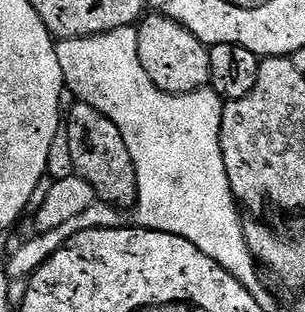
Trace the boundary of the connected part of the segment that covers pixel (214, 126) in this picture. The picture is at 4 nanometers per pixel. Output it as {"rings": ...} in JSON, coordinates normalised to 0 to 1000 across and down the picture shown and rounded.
{"rings":[[[433,87],[397,90],[387,103],[328,103],[298,122],[203,128],[193,141],[193,176],[200,186],[207,250],[220,260],[223,292],[230,298],[239,292],[252,304],[252,314],[272,314],[275,330],[305,337],[311,353],[325,353],[341,372],[364,378],[364,391],[377,391],[377,404],[390,404],[390,429],[410,436],[416,481],[430,481],[430,506],[443,519],[443,558],[449,561],[449,647],[430,679],[430,689],[449,702],[439,708],[459,728],[495,734],[498,744],[570,744],[580,756],[613,763],[626,776],[626,788],[639,788],[666,814],[695,821],[698,837],[731,853],[731,865],[767,875],[800,923],[843,929],[843,920],[856,910],[859,875],[852,869],[843,869],[846,875],[830,872],[836,837],[826,821],[810,814],[803,792],[803,728],[793,715],[777,718],[784,657],[774,641],[757,635],[744,545],[725,535],[725,353],[731,343],[725,311],[705,308],[698,285],[682,276],[656,282],[643,301],[613,308],[548,308],[534,288],[521,288],[508,276],[508,263],[495,263],[482,250],[482,224],[469,224],[469,212],[456,199],[449,109]]]}

